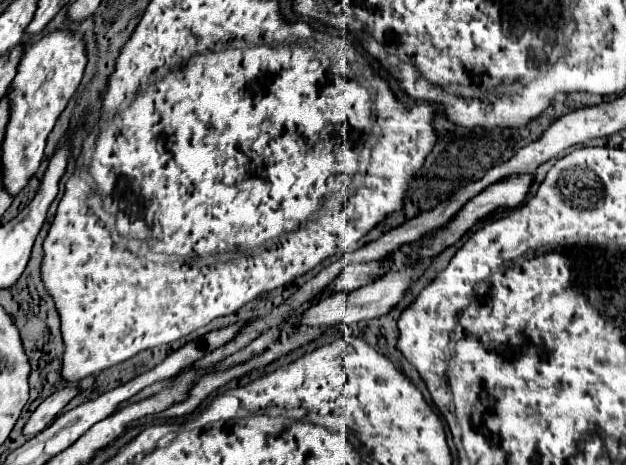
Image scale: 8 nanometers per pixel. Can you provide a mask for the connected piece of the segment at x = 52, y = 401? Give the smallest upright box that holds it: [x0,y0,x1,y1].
[24,386,80,436]

